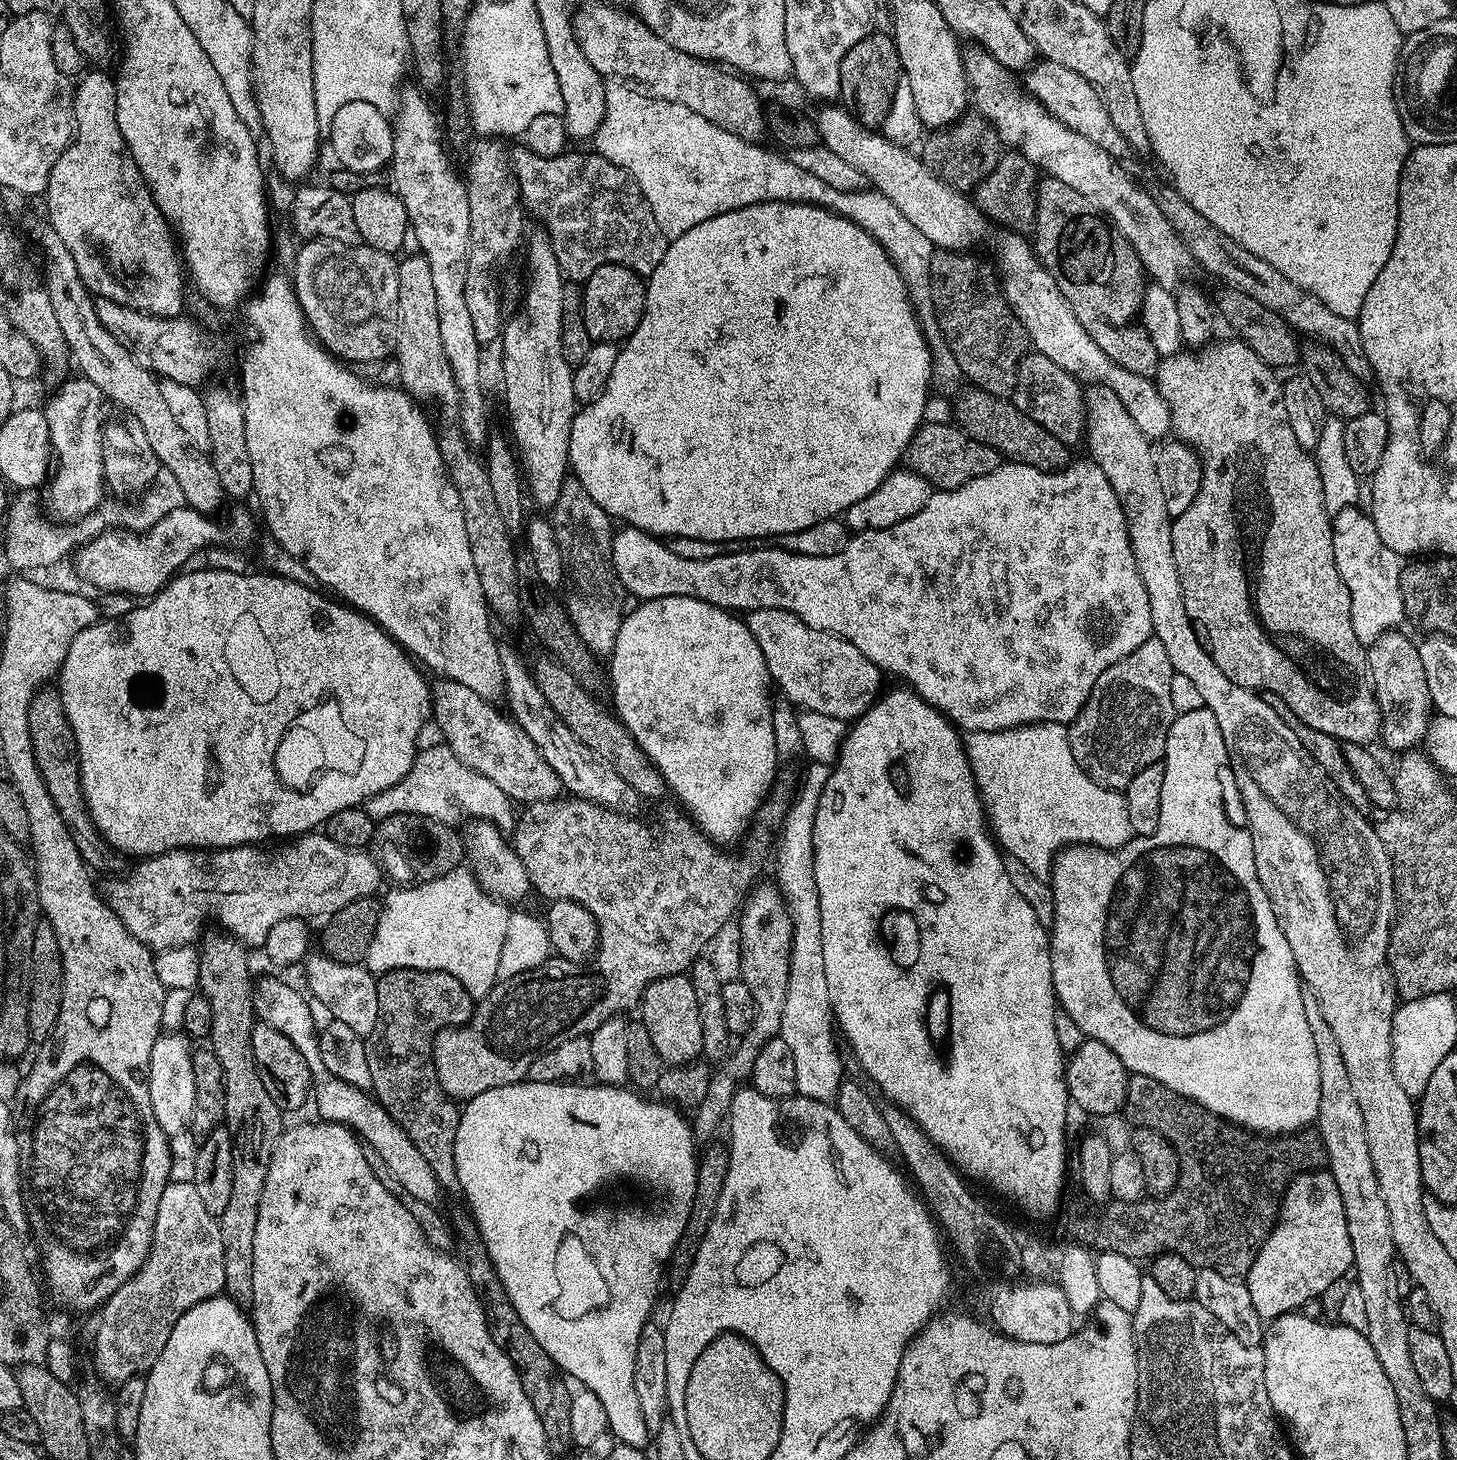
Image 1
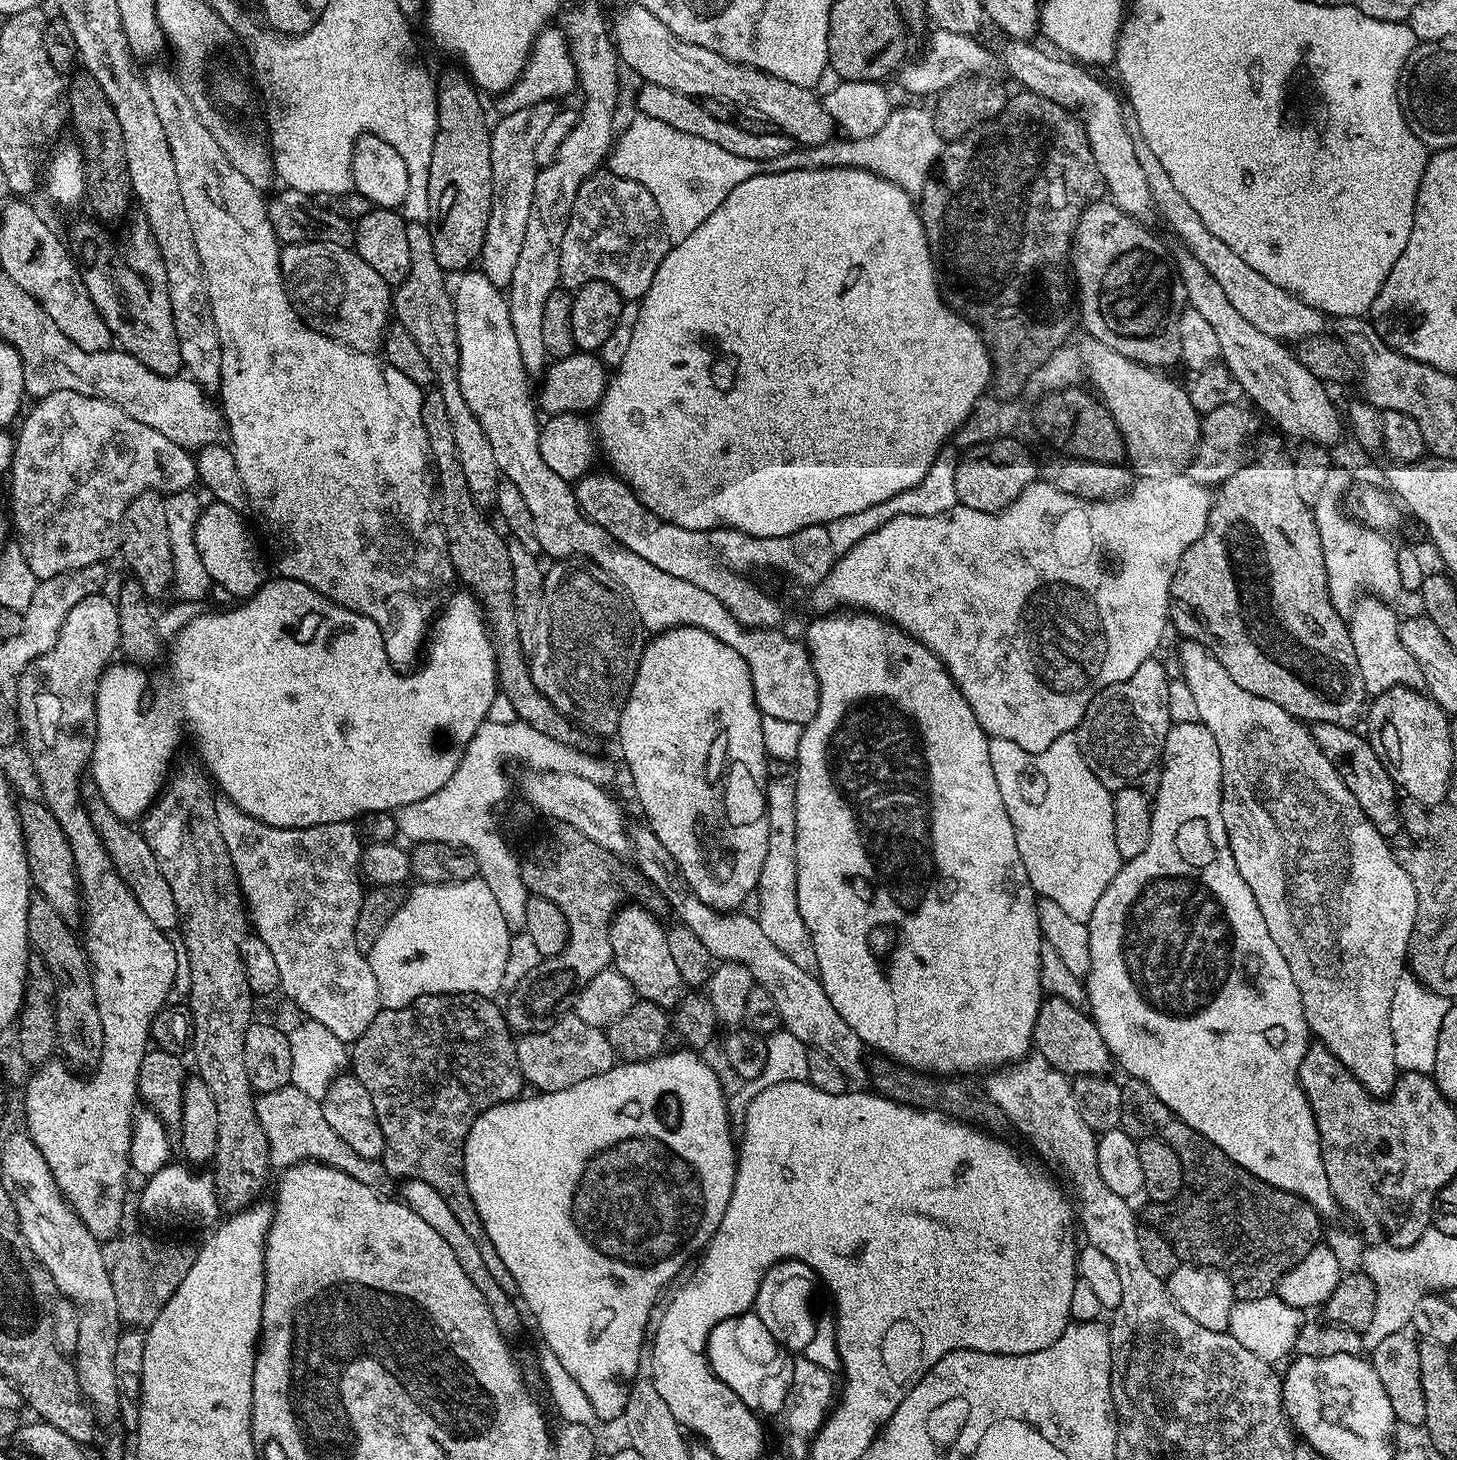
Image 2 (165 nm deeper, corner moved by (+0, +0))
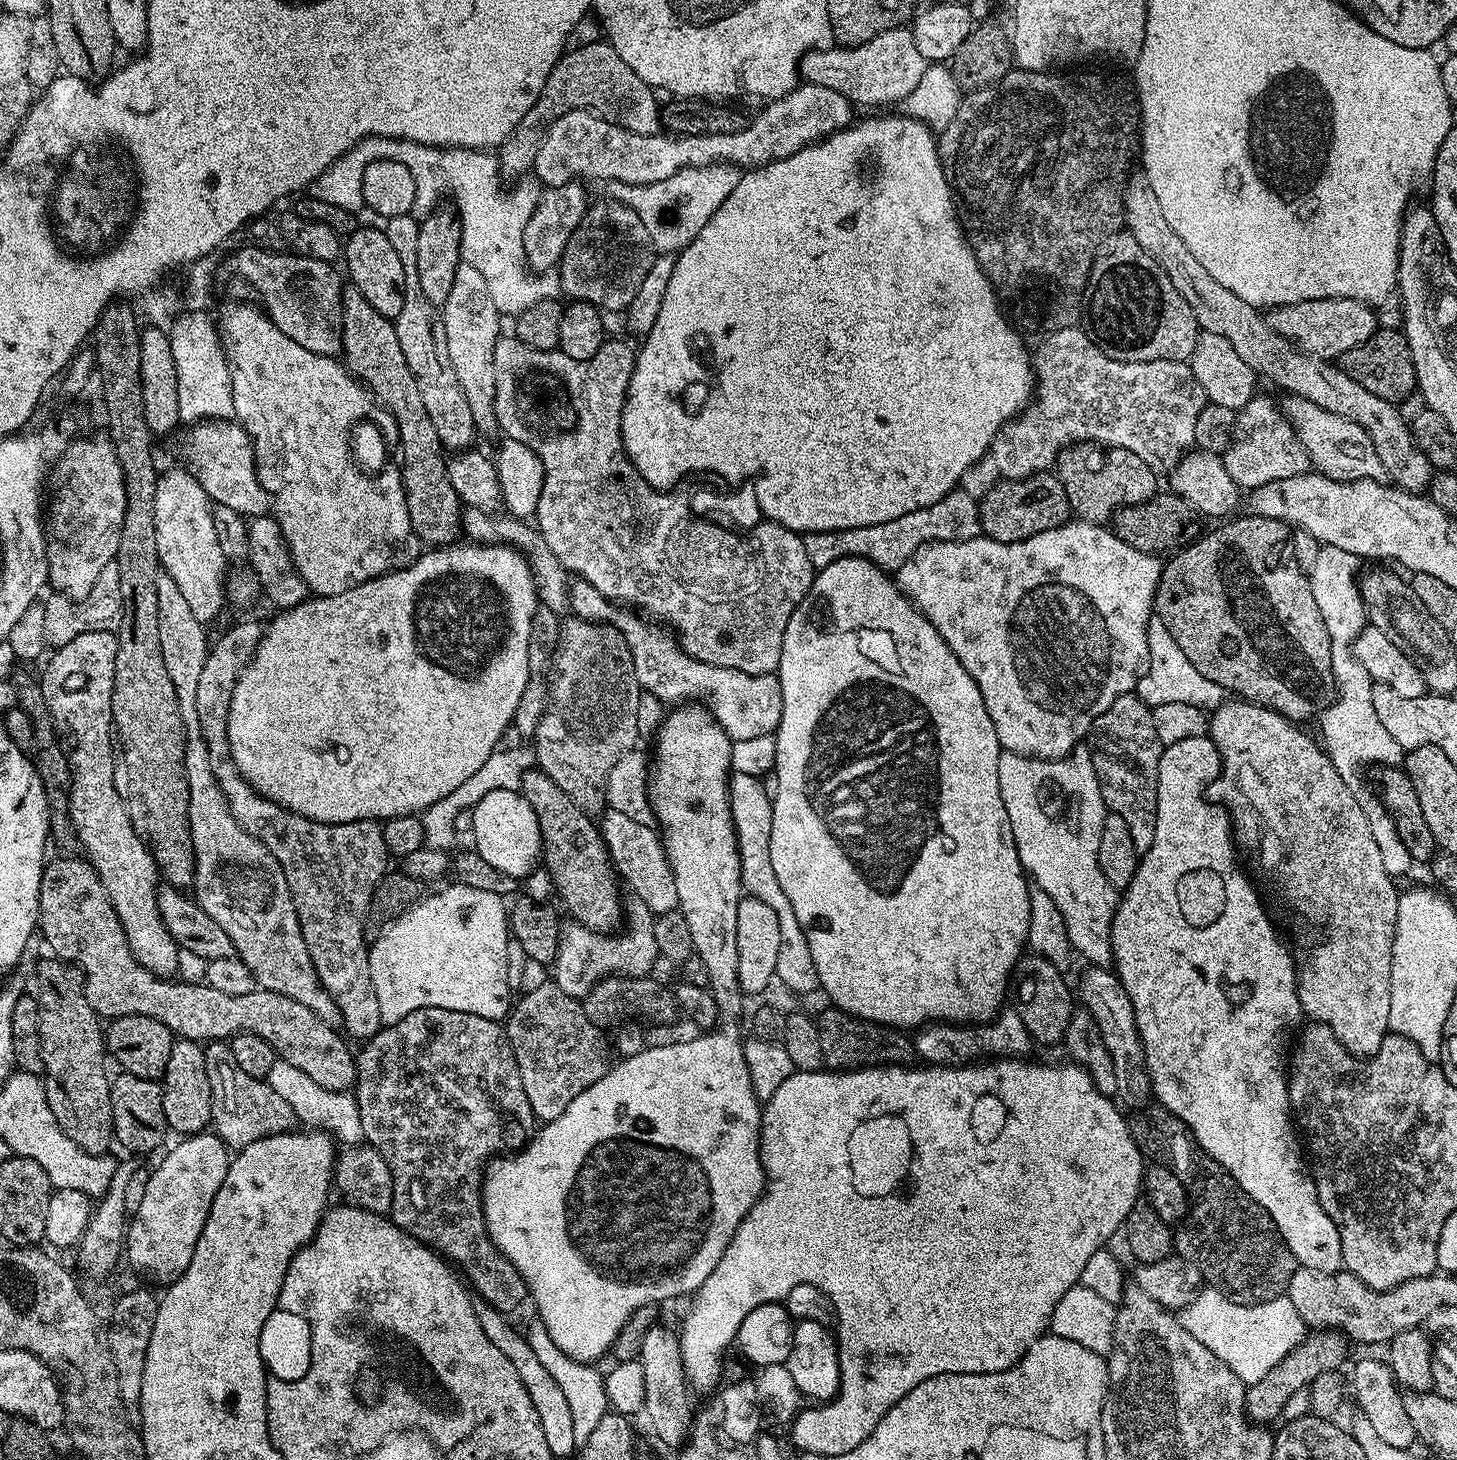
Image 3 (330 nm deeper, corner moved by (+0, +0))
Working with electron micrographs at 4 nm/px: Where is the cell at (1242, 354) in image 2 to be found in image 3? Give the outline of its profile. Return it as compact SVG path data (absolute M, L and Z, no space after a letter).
M1291 394L1284 396L1282 407L1284 416L1292 423L1292 429L1306 450L1311 467L1323 476L1335 480L1379 480L1385 479L1382 458L1378 458L1378 450L1374 442L1370 442L1370 434L1358 426L1358 422L1350 422L1338 414L1330 414L1330 410L1322 410L1322 406L1314 406L1301 396Z

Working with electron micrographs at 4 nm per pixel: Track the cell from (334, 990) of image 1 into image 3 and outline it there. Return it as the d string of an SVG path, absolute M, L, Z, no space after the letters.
M244 620L241 624L234 625L229 632L222 633L217 640L215 637L214 643L209 647L206 666L202 666L202 674L198 678L197 705L200 737L206 742L206 750L210 754L210 768L214 778L218 778L218 786L222 786L222 794L234 818L238 818L238 824L250 834L254 834L254 838L262 841L270 850L270 854L278 858L286 874L286 882L292 891L298 922L302 926L302 938L306 938L306 950L310 950L310 958L314 962L318 978L338 1006L343 1027L348 1027L349 1032L357 1036L357 1041L363 1042L370 1039L382 1027L378 1014L378 997L374 994L374 982L370 982L370 962L368 961L370 944L364 938L363 919L368 915L374 890L389 867L387 864L390 863L384 841L384 830L374 820L327 824L294 814L290 809L283 808L282 805L275 804L273 800L263 796L238 770L230 754L228 707L238 678L244 673L244 667L256 655L256 647L261 635L262 624L256 620Z

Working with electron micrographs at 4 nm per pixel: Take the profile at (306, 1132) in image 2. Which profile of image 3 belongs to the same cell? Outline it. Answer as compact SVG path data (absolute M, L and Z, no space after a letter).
M212 1042L204 1048L206 1075L210 1077L212 1099L211 1127L229 1149L239 1150L250 1142L289 1131L297 1123L290 1102L268 1085L267 1079L251 1076L234 1062L231 1047L224 1042Z

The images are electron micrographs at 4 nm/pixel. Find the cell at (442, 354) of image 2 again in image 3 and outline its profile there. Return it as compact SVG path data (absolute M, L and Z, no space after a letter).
M409 274L404 283L404 301L402 314L394 321L398 334L398 348L406 354L406 366L414 374L414 382L418 382L418 394L422 394L422 402L426 406L426 414L430 414L430 422L434 422L434 430L438 430L438 438L445 449L458 453L473 447L478 437L478 429L474 422L474 414L470 414L470 402L466 402L466 394L462 394L462 386L458 386L458 374L454 374L454 366L450 362L450 354L446 350L446 330L437 305L422 294L422 286L415 275Z

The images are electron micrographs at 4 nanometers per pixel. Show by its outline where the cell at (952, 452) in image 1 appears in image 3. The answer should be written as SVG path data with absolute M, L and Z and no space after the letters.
M1051 471L1037 472L1025 480L999 482L979 501L980 526L983 535L998 542L1018 542L1034 534L1067 524L1072 507L1059 475Z

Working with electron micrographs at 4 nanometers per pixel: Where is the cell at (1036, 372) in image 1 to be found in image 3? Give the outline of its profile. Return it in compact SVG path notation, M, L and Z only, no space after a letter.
M1091 442L1073 444L1067 449L1058 461L1058 475L1064 483L1072 516L1091 524L1107 525L1122 509L1145 504L1158 492L1157 472L1138 458L1138 454L1121 448L1097 446Z

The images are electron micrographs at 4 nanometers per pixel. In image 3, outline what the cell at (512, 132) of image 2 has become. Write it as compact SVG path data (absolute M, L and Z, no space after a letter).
M580 44L574 48L560 57L554 70L550 70L550 78L546 78L546 86L542 86L542 94L538 94L538 102L526 110L526 118L522 118L522 122L518 122L516 129L499 145L501 177L520 178L531 173L536 166L538 146L542 146L548 127L562 118L562 114L570 114L574 110L591 110L634 134L654 136L661 131L662 108L659 103L656 105L657 93L642 82L626 62L622 62L613 45Z

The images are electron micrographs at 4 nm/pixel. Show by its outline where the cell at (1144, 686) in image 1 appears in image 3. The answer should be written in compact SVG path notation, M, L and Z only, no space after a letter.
M1136 694L1120 696L1106 714L1092 723L1086 743L1092 751L1094 774L1102 790L1105 809L1125 819L1137 853L1148 852L1156 829L1158 770L1162 751L1158 730L1154 728L1152 708L1144 705Z

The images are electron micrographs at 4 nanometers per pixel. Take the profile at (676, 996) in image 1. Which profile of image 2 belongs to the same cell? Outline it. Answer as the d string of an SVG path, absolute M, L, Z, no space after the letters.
M632 904L629 908L621 907L613 915L608 933L615 971L622 973L634 986L637 997L654 1002L665 1010L675 1009L686 991L686 985L678 970L678 962L674 962L674 957L670 954L665 925L660 925L646 909Z

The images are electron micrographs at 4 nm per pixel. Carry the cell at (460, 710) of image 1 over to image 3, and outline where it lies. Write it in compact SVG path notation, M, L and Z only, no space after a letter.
M608 808L603 816L604 821L601 819L598 827L608 847L608 855L612 857L612 867L619 879L632 887L631 895L641 900L653 914L677 911L678 886L674 884L674 874L670 870L670 862L657 829L650 824L634 822L634 818L620 814L613 808Z

